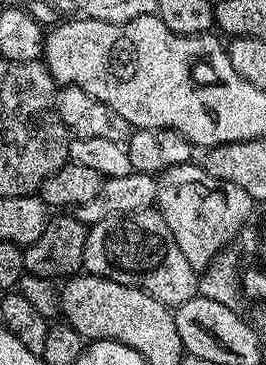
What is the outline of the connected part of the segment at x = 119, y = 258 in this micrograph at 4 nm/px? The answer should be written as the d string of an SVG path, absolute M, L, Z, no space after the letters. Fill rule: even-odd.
M142 210L132 214L109 214L101 219L105 220L99 221L97 225L89 228L87 246L83 250L84 271L88 275L102 276L111 282L141 288L151 298L170 306L182 304L198 295L198 273L191 266L191 262L187 262L187 258L183 258L183 250L179 250L179 246L175 246L175 238L160 212Z

